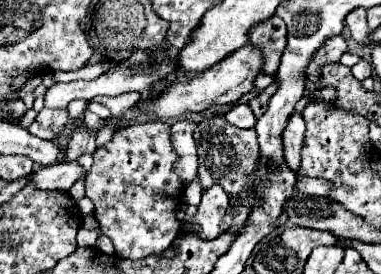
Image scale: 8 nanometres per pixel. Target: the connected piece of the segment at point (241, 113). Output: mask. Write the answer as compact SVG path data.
M237 103L237 105L233 105L231 111L225 113L225 119L227 119L231 125L235 125L235 127L243 127L243 129L251 129L251 127L255 127L255 121L257 121L255 115L253 115L253 111L251 111L251 107L245 105L245 103Z

